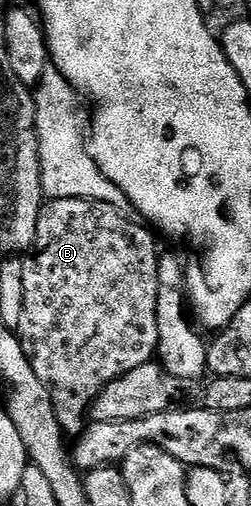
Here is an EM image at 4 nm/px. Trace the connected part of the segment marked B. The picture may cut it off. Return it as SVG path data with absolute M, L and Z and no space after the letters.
M64 198L63 200L46 200L42 206L42 213L36 226L36 238L28 259L23 266L23 308L20 314L20 322L16 327L17 335L22 342L22 348L26 352L28 362L40 378L40 382L48 390L48 394L56 409L58 425L63 433L81 434L88 427L88 413L91 404L116 378L128 374L128 370L136 370L136 366L144 366L155 359L158 350L158 327L156 326L156 298L160 290L160 278L158 277L158 261L160 251L154 241L155 233L145 223L137 219L129 220L127 213L121 208L113 208L110 204L85 200L84 198Z

